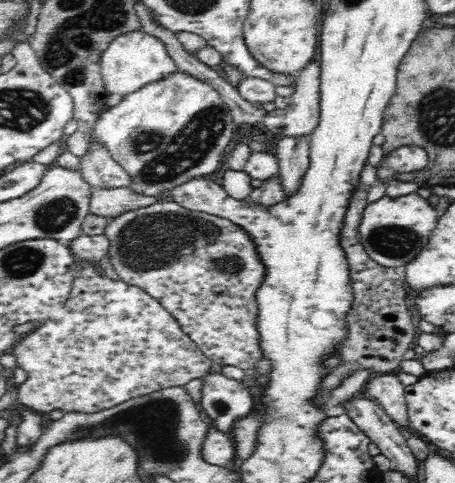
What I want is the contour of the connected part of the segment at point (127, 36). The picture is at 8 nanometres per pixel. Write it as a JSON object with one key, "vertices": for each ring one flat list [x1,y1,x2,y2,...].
{"vertices":[[133,30,118,35,106,47,99,63,102,82,107,94,122,95,122,98,177,70,177,64,166,50,164,42,142,30]]}

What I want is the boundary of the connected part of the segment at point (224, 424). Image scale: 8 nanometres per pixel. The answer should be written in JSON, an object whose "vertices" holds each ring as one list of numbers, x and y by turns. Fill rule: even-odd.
{"vertices":[[210,371,201,379,202,398,198,406,202,414,216,430,231,434,237,420,250,414,254,408,250,390,241,380,228,378,216,371]]}

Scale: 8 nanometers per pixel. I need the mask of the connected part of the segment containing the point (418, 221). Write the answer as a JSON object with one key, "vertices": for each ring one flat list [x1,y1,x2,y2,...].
{"vertices":[[418,193,390,197,384,194,377,202,366,205,358,233,360,243,372,260,386,267,404,267,423,249,437,226,438,214,435,207]]}

